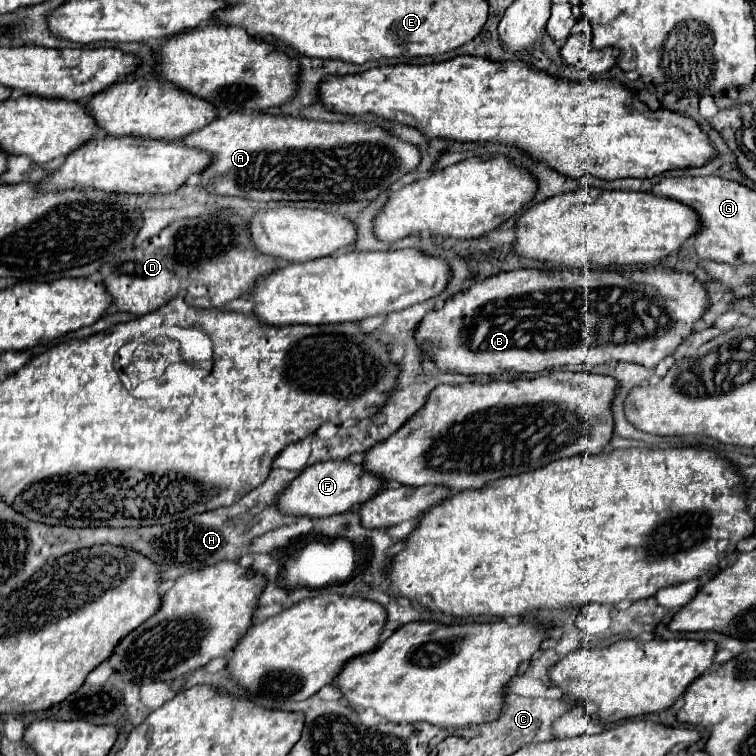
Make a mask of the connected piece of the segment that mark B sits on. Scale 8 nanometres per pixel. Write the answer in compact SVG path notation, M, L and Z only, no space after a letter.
M656 266L650 270L626 270L626 272L572 272L572 270L552 270L552 272L538 272L538 270L514 270L514 272L500 272L496 276L486 278L484 282L474 282L472 288L458 292L456 296L450 296L440 310L430 310L418 328L414 330L416 344L420 348L422 358L434 362L442 372L454 372L454 374L468 374L468 376L496 376L504 372L512 374L524 374L524 372L540 372L544 368L552 366L564 366L564 364L606 364L606 362L638 362L646 368L656 366L664 356L672 354L674 348L690 334L692 324L702 318L702 314L708 308L708 294L704 286L688 272L674 272L664 266Z

